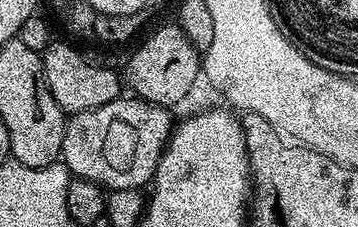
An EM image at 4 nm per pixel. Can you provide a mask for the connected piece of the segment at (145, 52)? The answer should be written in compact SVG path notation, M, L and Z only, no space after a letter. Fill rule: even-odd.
M176 24L162 26L144 38L133 47L134 55L126 66L126 74L124 70L125 85L134 89L131 91L135 98L157 106L174 108L177 102L182 102L189 96L194 81L200 78L200 51Z

